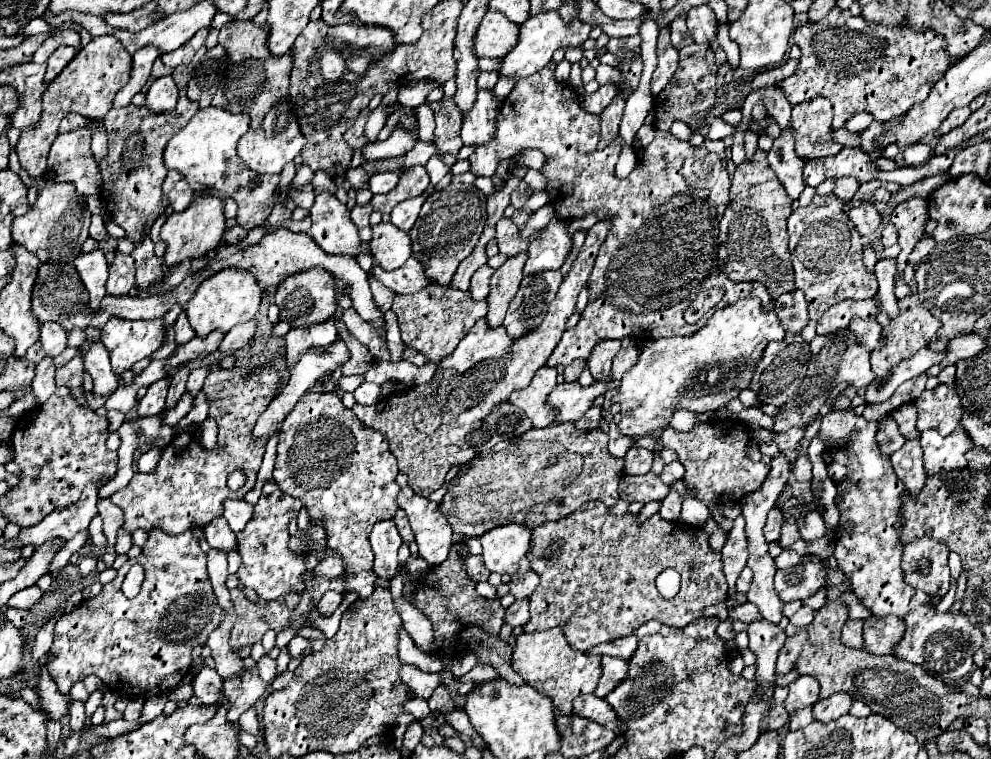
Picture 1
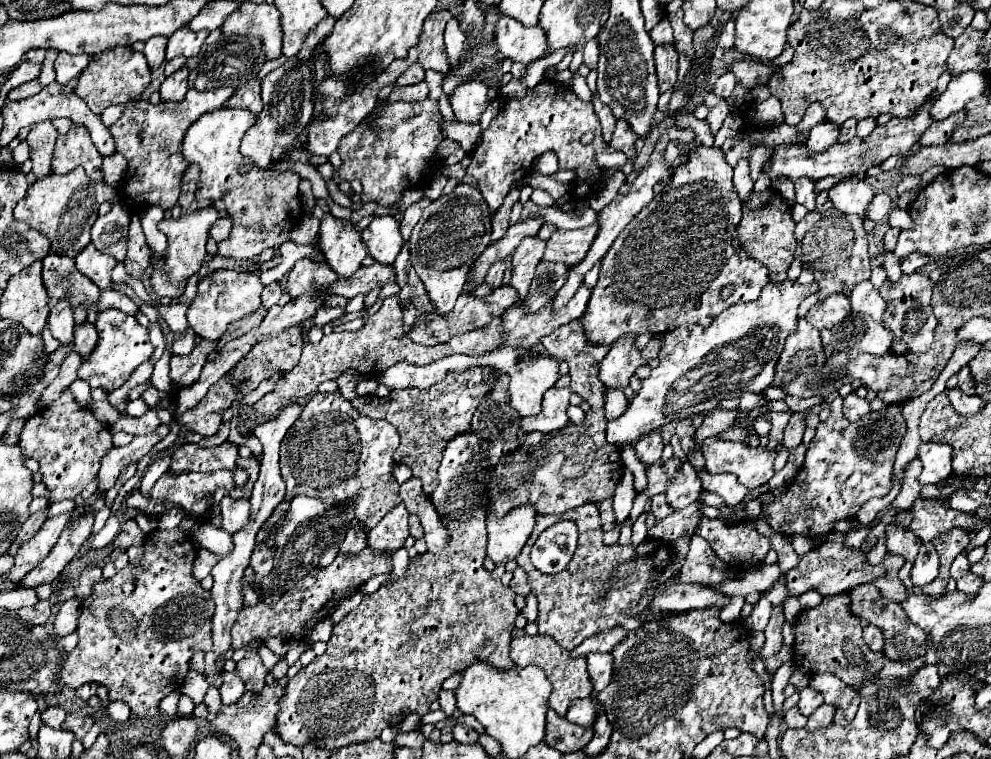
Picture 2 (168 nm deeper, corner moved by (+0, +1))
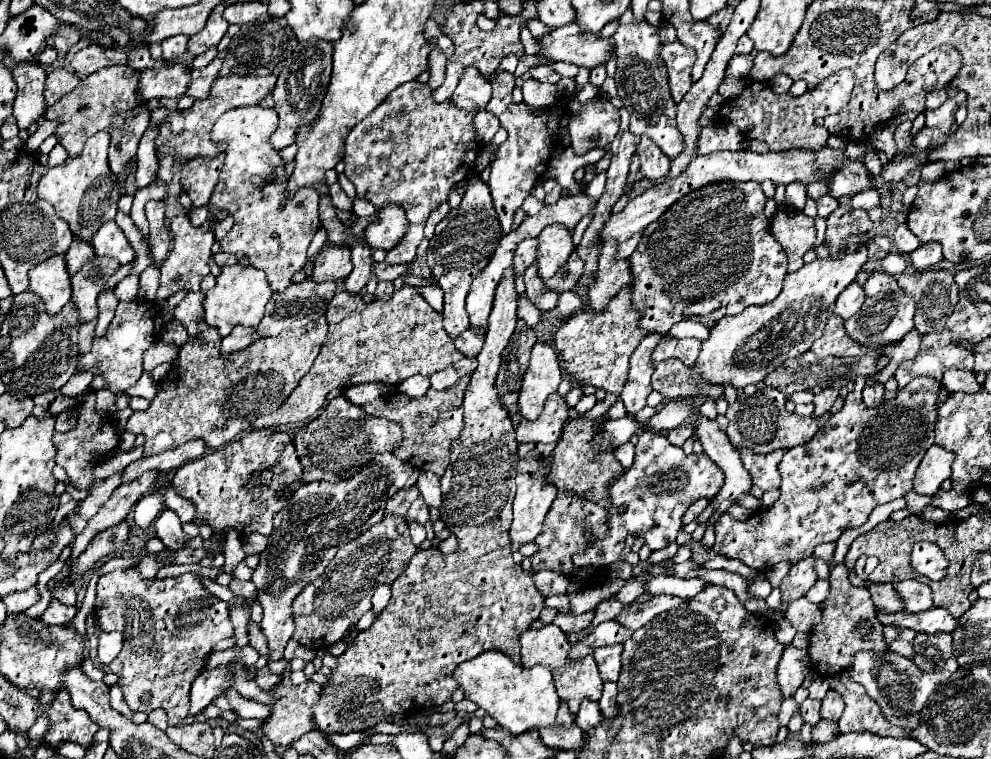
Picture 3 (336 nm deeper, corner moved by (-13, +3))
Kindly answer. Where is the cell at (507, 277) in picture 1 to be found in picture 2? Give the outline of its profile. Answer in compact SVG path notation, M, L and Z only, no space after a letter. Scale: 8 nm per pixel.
M525 237L523 243L513 251L513 271L511 271L511 281L509 287L513 287L519 295L519 303L527 297L533 273L537 263L541 261L545 249L545 241L539 237Z

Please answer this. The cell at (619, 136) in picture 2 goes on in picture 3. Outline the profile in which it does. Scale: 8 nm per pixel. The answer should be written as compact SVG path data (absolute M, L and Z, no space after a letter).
M642 137L636 153L640 155L640 161L642 161L640 171L644 173L646 179L658 183L660 179L664 179L668 175L668 171L670 171L670 159L660 151L660 147L652 139Z

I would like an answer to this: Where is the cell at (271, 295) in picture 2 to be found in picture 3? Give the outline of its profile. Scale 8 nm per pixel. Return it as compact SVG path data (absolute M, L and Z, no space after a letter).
M252 105L252 107L236 107L228 109L212 129L212 141L226 143L226 161L210 199L210 211L226 211L234 217L232 231L220 241L220 249L224 253L244 253L252 267L266 271L268 285L272 291L284 291L290 285L290 277L294 271L302 269L306 263L306 249L320 229L318 217L318 193L312 189L300 189L294 197L288 193L288 177L286 163L280 157L280 151L270 145L270 135L278 129L278 113L268 107Z

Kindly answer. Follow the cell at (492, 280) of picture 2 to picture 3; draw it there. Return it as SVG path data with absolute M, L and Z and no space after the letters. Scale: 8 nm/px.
M538 237L522 241L522 245L516 249L516 255L514 255L514 267L518 271L516 275L522 275L526 271L526 267L530 267L534 263L536 249L538 249Z

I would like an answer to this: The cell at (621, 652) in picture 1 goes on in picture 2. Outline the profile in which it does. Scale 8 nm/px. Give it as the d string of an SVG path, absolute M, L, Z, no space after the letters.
M623 627L605 629L603 633L597 633L595 637L589 637L579 647L575 647L575 651L571 651L571 657L585 657L589 653L611 653L625 637L627 631Z

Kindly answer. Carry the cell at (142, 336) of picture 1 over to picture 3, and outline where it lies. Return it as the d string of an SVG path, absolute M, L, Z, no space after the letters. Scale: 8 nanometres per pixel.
M120 301L114 321L110 323L104 337L92 341L90 353L78 359L78 371L90 371L94 375L90 389L108 389L112 393L122 393L134 385L142 375L142 353L154 343L160 333L158 311L154 311L150 301Z

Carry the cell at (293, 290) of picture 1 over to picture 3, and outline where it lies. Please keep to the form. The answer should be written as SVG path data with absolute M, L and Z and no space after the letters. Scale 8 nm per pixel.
M326 245L314 259L314 273L312 279L318 283L322 281L338 281L348 277L352 271L350 261L350 247L348 245Z

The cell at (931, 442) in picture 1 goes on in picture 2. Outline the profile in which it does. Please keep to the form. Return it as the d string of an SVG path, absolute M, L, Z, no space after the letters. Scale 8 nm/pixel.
M921 443L919 447L919 459L923 461L923 473L919 475L919 483L937 483L941 479L947 479L953 469L951 469L951 459L953 459L953 447L945 443Z

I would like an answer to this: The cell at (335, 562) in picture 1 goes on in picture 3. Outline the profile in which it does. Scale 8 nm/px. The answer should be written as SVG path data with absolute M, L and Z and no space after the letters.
M418 487L400 489L400 491L394 495L394 499L388 501L388 511L386 511L386 515L402 515L402 517L404 517L404 515L408 513L412 501L414 501L418 495L420 495Z

